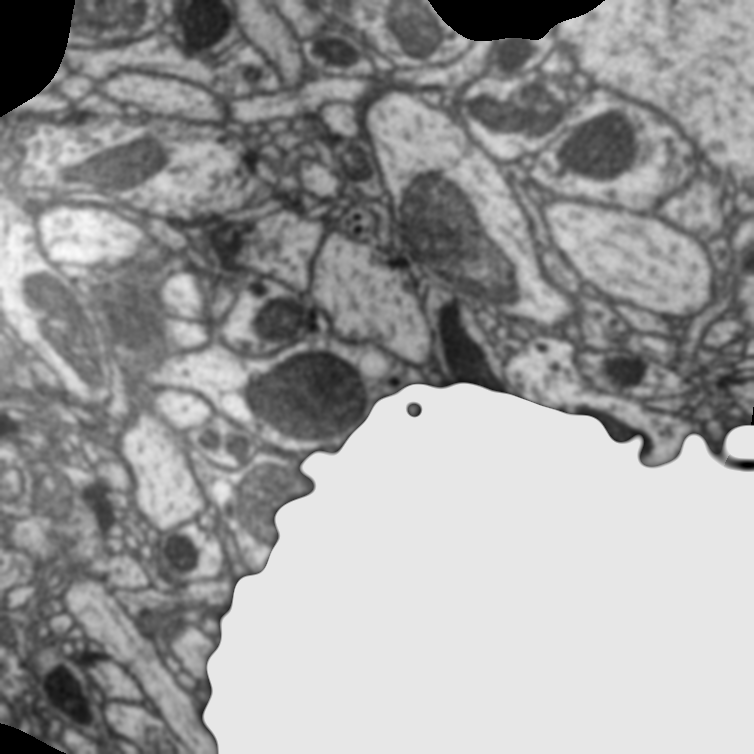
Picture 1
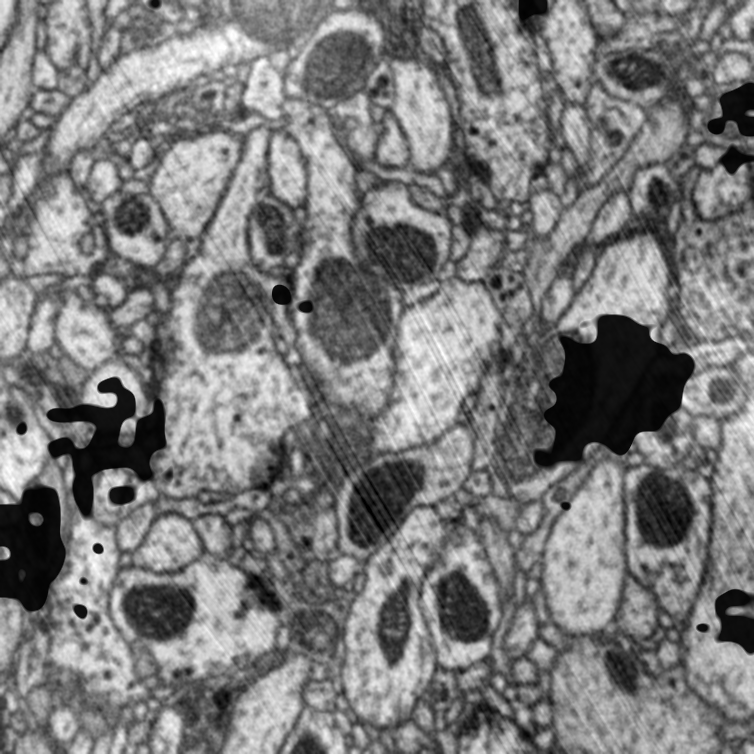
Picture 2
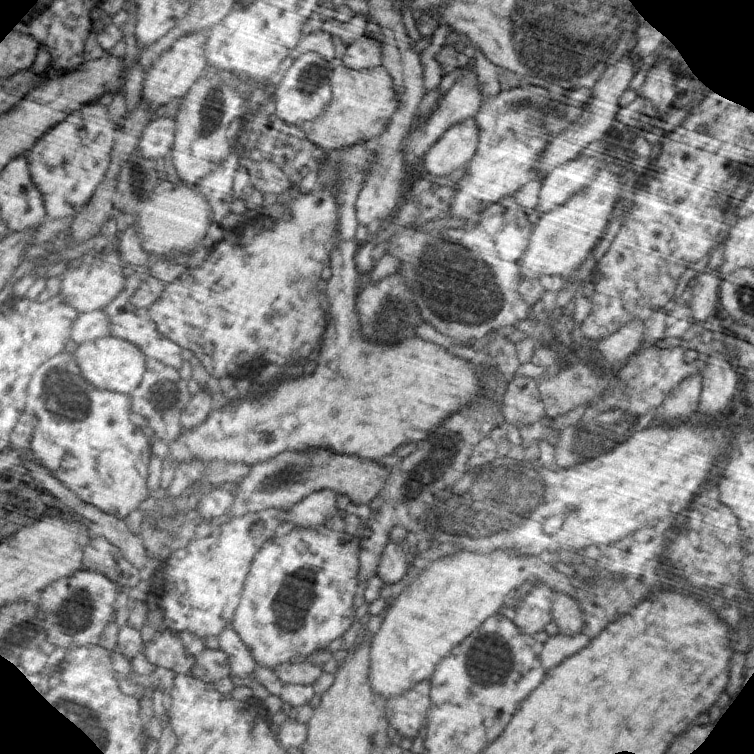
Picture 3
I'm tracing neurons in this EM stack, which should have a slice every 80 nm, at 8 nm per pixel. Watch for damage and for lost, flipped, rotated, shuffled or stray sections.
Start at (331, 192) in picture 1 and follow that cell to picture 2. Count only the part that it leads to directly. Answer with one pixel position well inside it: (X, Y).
(546, 207)

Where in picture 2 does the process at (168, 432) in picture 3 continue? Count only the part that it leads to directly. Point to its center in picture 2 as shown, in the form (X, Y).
(215, 530)

